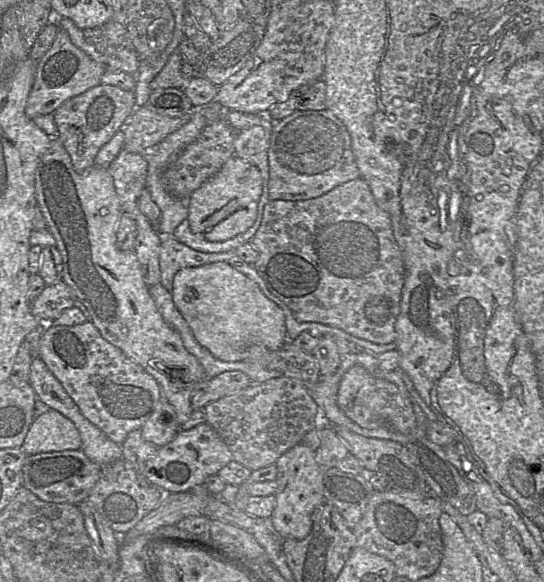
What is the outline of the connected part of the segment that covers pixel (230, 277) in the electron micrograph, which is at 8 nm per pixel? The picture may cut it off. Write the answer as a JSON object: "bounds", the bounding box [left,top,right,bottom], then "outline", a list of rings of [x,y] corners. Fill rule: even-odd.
{"bounds":[170,262,287,361],"outline":[[[225,262],[179,270],[174,276],[170,292],[176,308],[190,327],[195,339],[219,360],[242,361],[245,350],[251,345],[261,345],[276,351],[287,342],[283,312],[260,291],[252,280]]]}

